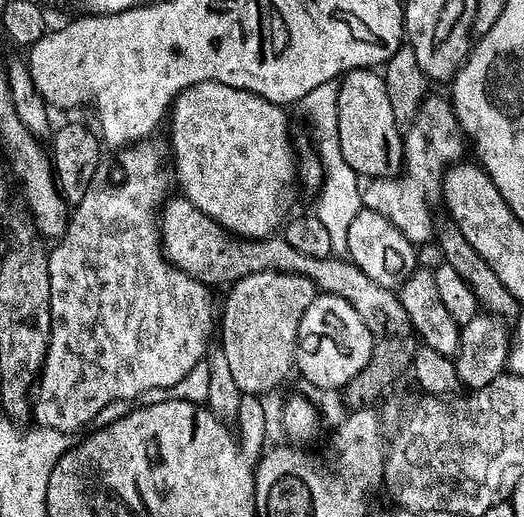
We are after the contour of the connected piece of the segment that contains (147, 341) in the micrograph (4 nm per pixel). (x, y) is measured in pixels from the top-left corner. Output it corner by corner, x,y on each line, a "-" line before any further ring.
144,139
140,143
130,144
129,147
124,147
120,150
114,151
112,153
113,157
102,159
100,166
95,170
95,178
91,178
91,186
87,186
87,194
83,194
83,202
79,202
72,209
69,224
65,227
65,233
60,236
56,241
57,244
52,245
51,251
49,252
49,281
51,282
51,334
49,335
49,345
47,346
47,358
45,359
45,364
41,367
41,374
37,377
37,386
35,389
35,399
31,404
31,416
34,421
42,428
54,428
60,432
66,434
73,434
76,428
81,428
84,424
89,424
101,411
104,410
108,404
113,404
116,400
134,400
136,401
143,395
147,390
155,390
156,388
173,388
175,382
180,382
185,375
187,375
191,366
202,363
206,359
207,351
211,346
211,341
209,341
209,335
214,335
215,332
215,312
213,316
213,296
211,293
210,285
206,284
203,280
197,280
194,276
189,276
183,270
179,270
174,264
169,263
165,259
165,253
161,247
161,233
159,231
159,213
167,199
170,195
169,192
169,180
171,184
171,172
167,167
167,160
161,157
161,152
152,144
152,139

